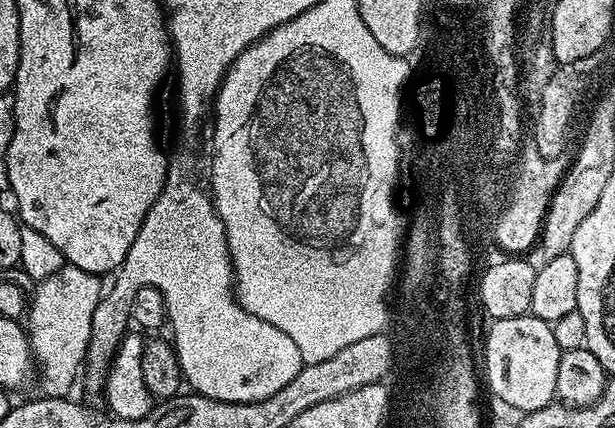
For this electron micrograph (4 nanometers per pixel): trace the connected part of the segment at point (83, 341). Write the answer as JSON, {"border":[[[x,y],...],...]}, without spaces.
{"border":[[[65,265],[61,271],[54,273],[49,279],[39,280],[35,284],[36,292],[31,292],[30,306],[26,311],[26,330],[28,332],[28,343],[32,347],[32,358],[35,366],[40,371],[40,383],[44,386],[43,394],[48,397],[64,397],[69,394],[72,382],[76,374],[81,374],[85,366],[86,358],[90,353],[92,343],[92,322],[94,321],[94,309],[101,306],[100,300],[101,276],[91,275],[71,265]]]}

